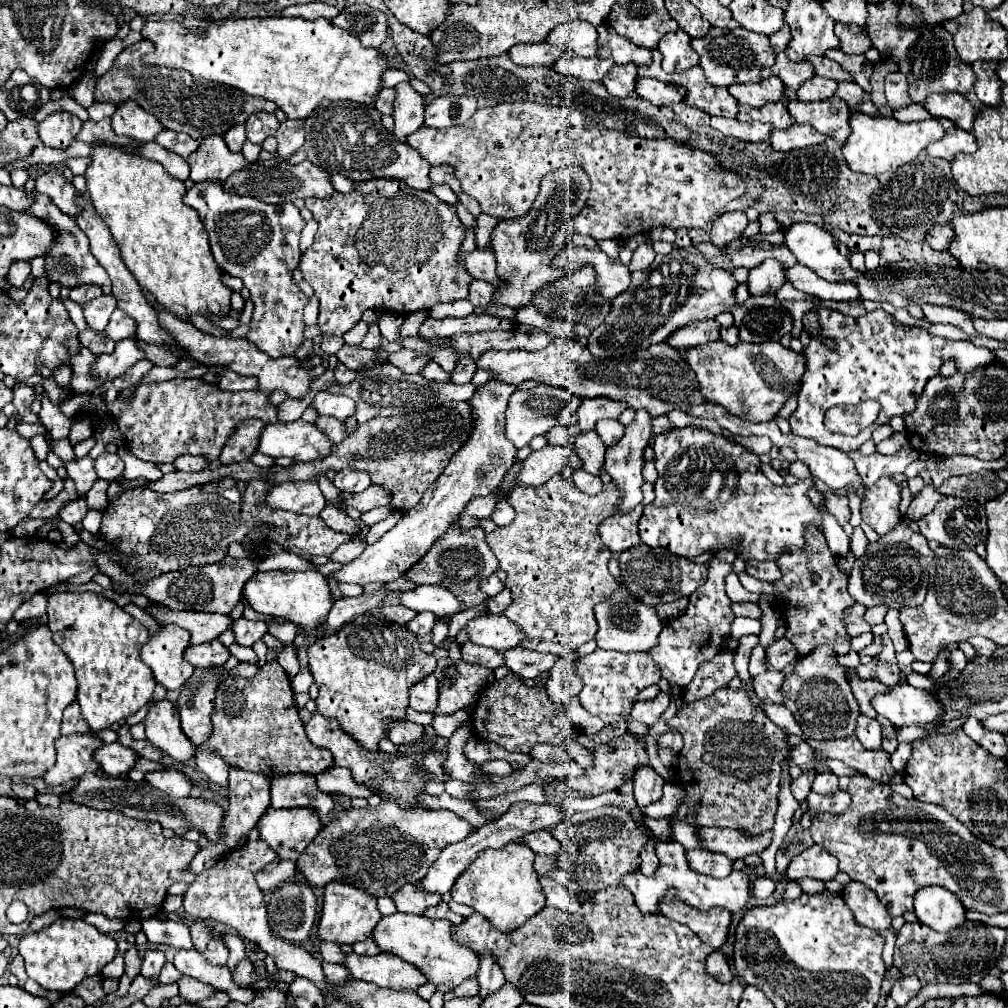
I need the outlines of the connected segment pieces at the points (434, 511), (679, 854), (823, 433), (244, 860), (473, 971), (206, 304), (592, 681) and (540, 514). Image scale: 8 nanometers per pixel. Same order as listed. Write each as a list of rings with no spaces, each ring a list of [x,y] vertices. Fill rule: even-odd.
[[[490,382],[468,400],[472,404],[472,412],[476,416],[476,424],[472,430],[470,440],[460,448],[456,456],[452,456],[450,464],[442,472],[442,476],[436,480],[428,492],[424,492],[420,504],[416,508],[408,510],[404,518],[388,530],[376,544],[366,546],[366,550],[352,560],[350,564],[342,566],[338,572],[334,572],[336,582],[350,582],[350,584],[370,584],[370,582],[390,582],[406,574],[408,568],[412,568],[440,538],[452,520],[458,520],[464,506],[474,496],[488,496],[498,488],[504,474],[510,470],[510,466],[516,460],[516,448],[514,444],[504,436],[504,412],[506,402],[518,388],[506,382]]]
[[[656,840],[656,854],[660,858],[660,868],[654,872],[654,876],[647,877],[640,871],[624,875],[620,881],[620,885],[625,886],[632,896],[634,902],[644,913],[656,914],[660,913],[659,905],[668,901],[666,892],[672,888],[674,900],[688,904],[700,912],[708,912],[710,908],[726,908],[730,912],[740,912],[748,906],[750,900],[750,876],[744,870],[734,870],[730,876],[726,878],[712,878],[712,876],[704,876],[696,870],[692,870],[688,866],[686,860],[686,850],[682,844],[678,842],[658,842]]]
[[[820,310],[818,324],[818,334],[812,336],[804,350],[808,370],[798,394],[798,408],[790,416],[790,428],[796,436],[810,438],[818,444],[832,446],[842,452],[858,450],[866,440],[872,438],[872,432],[862,432],[852,438],[824,430],[824,412],[828,408],[836,404],[860,404],[864,400],[878,400],[880,414],[874,426],[882,426],[888,424],[892,416],[904,416],[912,412],[924,390],[924,384],[938,374],[940,366],[948,358],[956,360],[956,368],[960,372],[974,372],[976,368],[996,360],[988,348],[976,348],[970,342],[952,342],[948,338],[932,336],[924,328],[896,322],[884,310],[868,312],[860,318],[850,318],[834,310]],[[826,340],[832,340],[836,348],[826,348]]]
[[[248,840],[248,844],[244,844],[244,848],[230,852],[226,858],[218,860],[216,866],[208,868],[196,876],[196,880],[190,884],[188,892],[184,894],[184,910],[192,918],[198,918],[198,920],[208,918],[208,920],[216,920],[216,922],[236,928],[240,938],[258,944],[266,954],[270,954],[276,960],[276,968],[292,970],[308,980],[312,980],[322,990],[324,972],[322,972],[320,962],[314,960],[304,948],[290,944],[286,940],[280,940],[270,932],[270,926],[266,920],[264,894],[258,888],[254,874],[260,868],[264,868],[266,864],[270,864],[272,860],[278,860],[278,856],[276,856],[276,852],[272,852],[272,848],[268,848],[268,844],[264,844],[262,840],[254,840],[254,842]]]
[[[396,912],[378,922],[378,926],[374,928],[374,940],[382,950],[388,950],[420,968],[428,976],[428,980],[436,986],[436,992],[446,994],[464,980],[476,978],[480,960],[480,956],[468,944],[460,944],[452,938],[452,930],[454,924],[448,920],[430,920],[426,916]]]
[[[96,142],[96,146],[92,164],[84,174],[88,196],[110,228],[126,268],[162,308],[180,320],[198,312],[202,312],[200,316],[228,316],[232,288],[222,282],[224,272],[212,256],[208,232],[198,212],[182,202],[184,182],[170,176],[158,162],[128,154],[106,142]]]
[[[596,648],[592,654],[582,656],[578,662],[578,674],[584,680],[584,688],[580,692],[582,706],[590,712],[600,716],[606,724],[618,722],[620,718],[628,718],[630,710],[636,702],[636,694],[650,684],[658,684],[662,674],[656,662],[650,658],[648,652],[614,652],[614,650],[600,650]]]
[[[556,474],[540,486],[516,486],[506,500],[516,512],[514,520],[508,526],[497,527],[494,532],[486,534],[486,544],[498,558],[500,568],[508,574],[504,586],[512,592],[512,604],[506,608],[504,616],[524,628],[526,638],[522,648],[566,656],[570,650],[576,650],[594,638],[596,618],[592,608],[616,590],[616,580],[608,572],[612,552],[608,552],[608,548],[602,544],[598,526],[618,512],[620,492],[616,484],[610,482],[604,484],[600,494],[588,496],[576,486],[574,474],[567,480],[564,480],[562,474]]]

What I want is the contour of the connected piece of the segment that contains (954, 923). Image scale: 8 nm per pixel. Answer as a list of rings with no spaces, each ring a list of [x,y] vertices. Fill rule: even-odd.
[[[922,888],[914,900],[918,920],[936,932],[950,932],[966,922],[966,910],[946,888]]]

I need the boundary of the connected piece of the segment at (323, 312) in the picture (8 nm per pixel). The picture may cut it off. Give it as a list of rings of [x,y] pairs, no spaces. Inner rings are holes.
[[[368,180],[358,184],[352,194],[336,192],[328,200],[308,198],[306,208],[314,214],[318,230],[314,244],[302,254],[300,270],[320,298],[318,328],[322,336],[344,336],[368,308],[406,316],[442,302],[468,298],[472,276],[456,262],[466,232],[454,206],[440,202],[434,194],[408,188],[400,180]]]

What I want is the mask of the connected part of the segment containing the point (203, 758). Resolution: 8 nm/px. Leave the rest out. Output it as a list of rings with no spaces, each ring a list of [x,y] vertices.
[[[196,750],[196,766],[200,772],[208,776],[208,780],[216,786],[228,788],[228,766],[216,752],[200,752]]]

